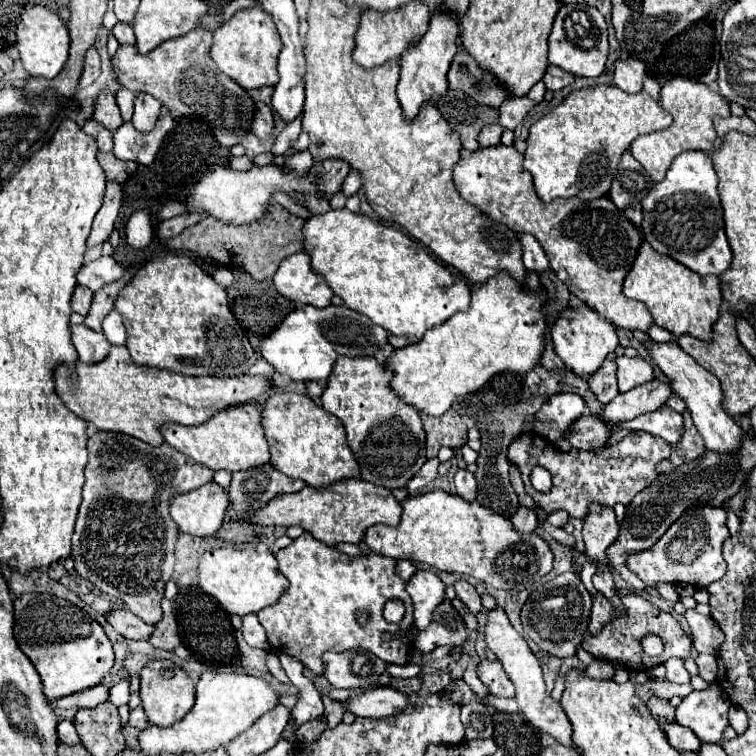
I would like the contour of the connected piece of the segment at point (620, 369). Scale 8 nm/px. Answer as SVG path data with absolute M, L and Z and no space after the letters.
M617 357L617 385L625 393L653 379L653 367L641 357Z

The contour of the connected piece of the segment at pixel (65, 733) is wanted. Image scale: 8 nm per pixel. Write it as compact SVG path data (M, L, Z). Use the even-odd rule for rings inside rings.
M67 719L61 721L57 731L59 731L61 743L65 743L65 745L81 745L81 739L79 739L79 735L77 735L77 731L75 731L71 721L67 721Z

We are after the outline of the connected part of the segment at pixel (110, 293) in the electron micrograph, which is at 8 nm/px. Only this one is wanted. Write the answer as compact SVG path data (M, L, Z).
M127 271L121 281L109 283L109 285L105 285L103 289L99 289L99 291L95 293L93 303L91 303L91 309L89 309L89 313L85 315L85 321L83 321L85 327L89 327L89 329L93 329L93 331L101 331L101 321L103 321L103 317L113 309L113 303L115 303L115 297L117 297L119 289L125 287L125 283L131 279L131 275L133 275L133 271Z

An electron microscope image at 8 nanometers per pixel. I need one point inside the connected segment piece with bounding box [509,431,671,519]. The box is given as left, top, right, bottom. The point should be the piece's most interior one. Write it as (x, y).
(609, 475)

